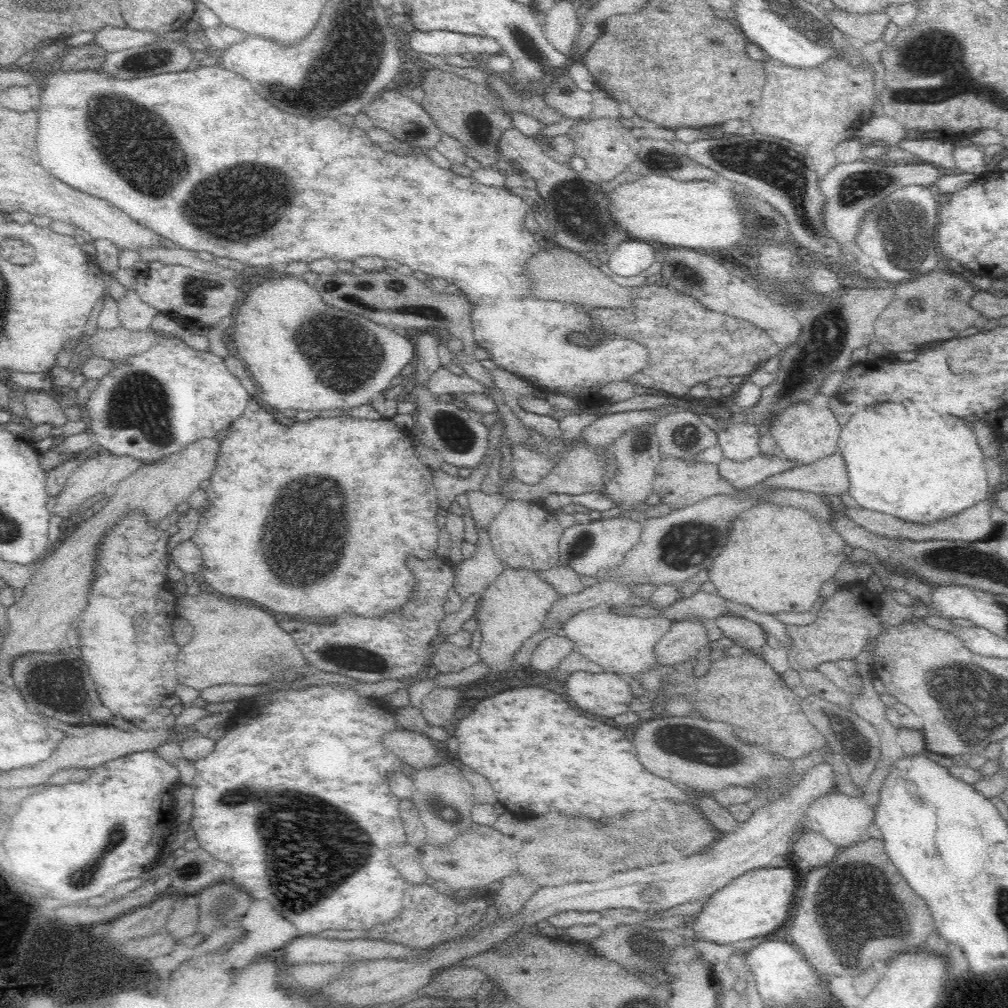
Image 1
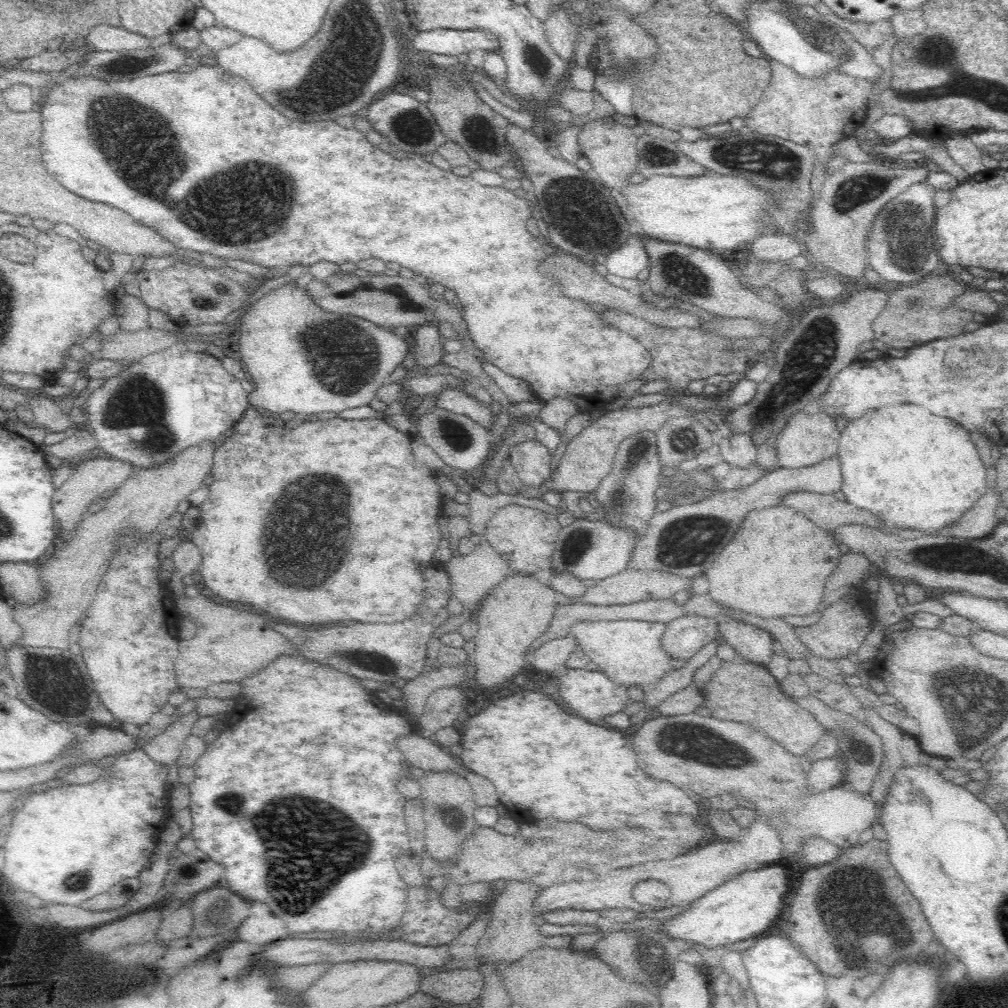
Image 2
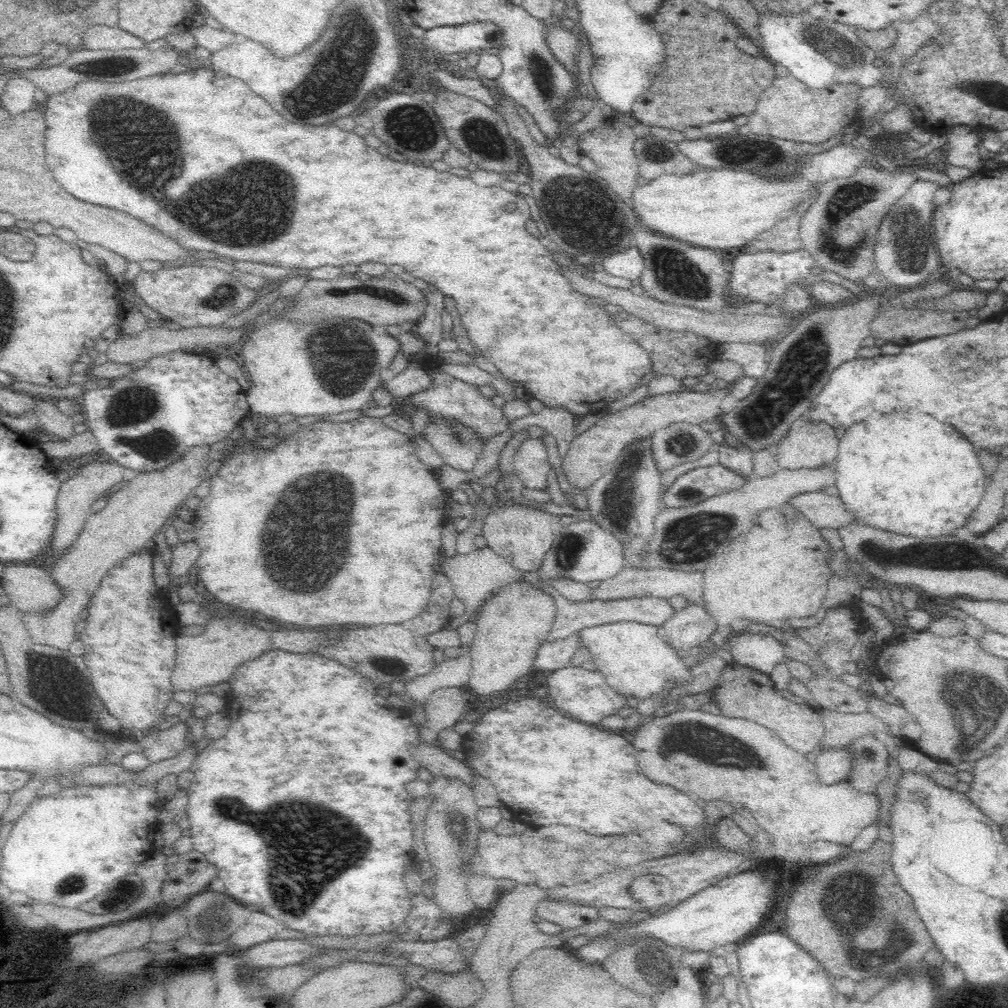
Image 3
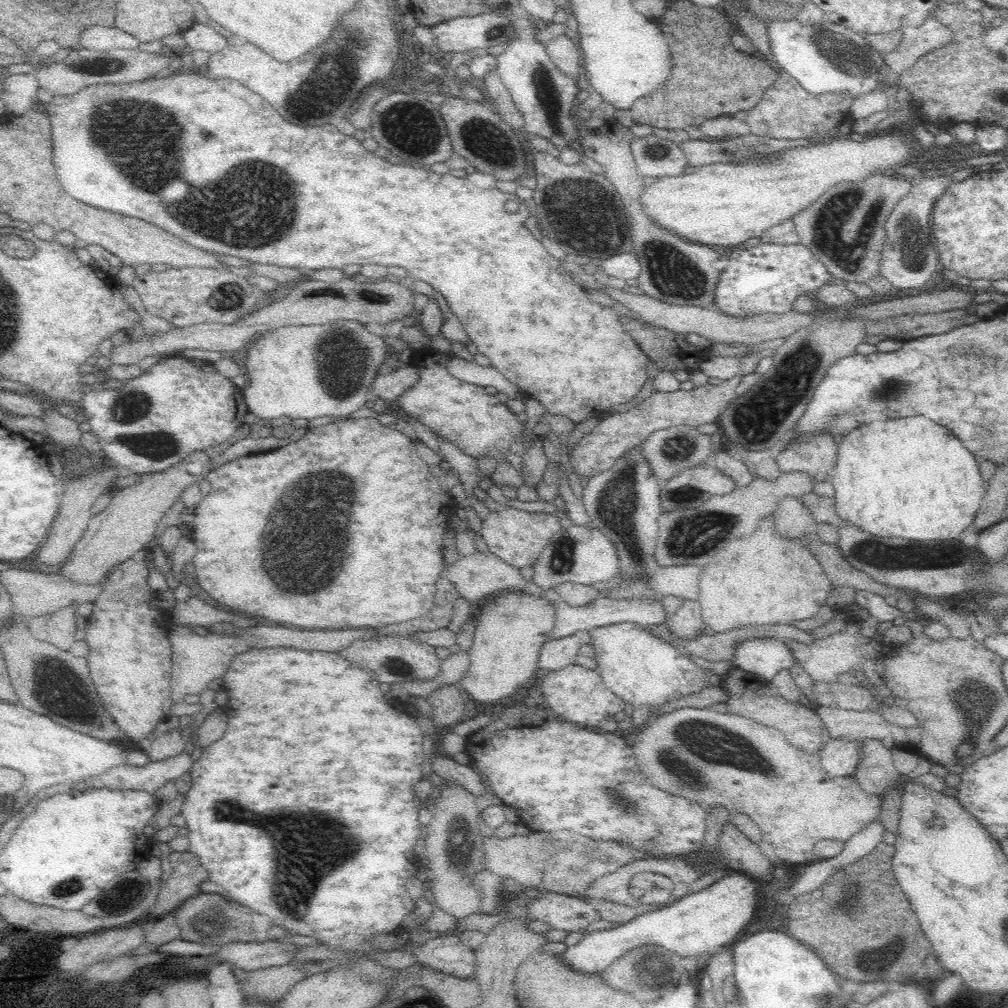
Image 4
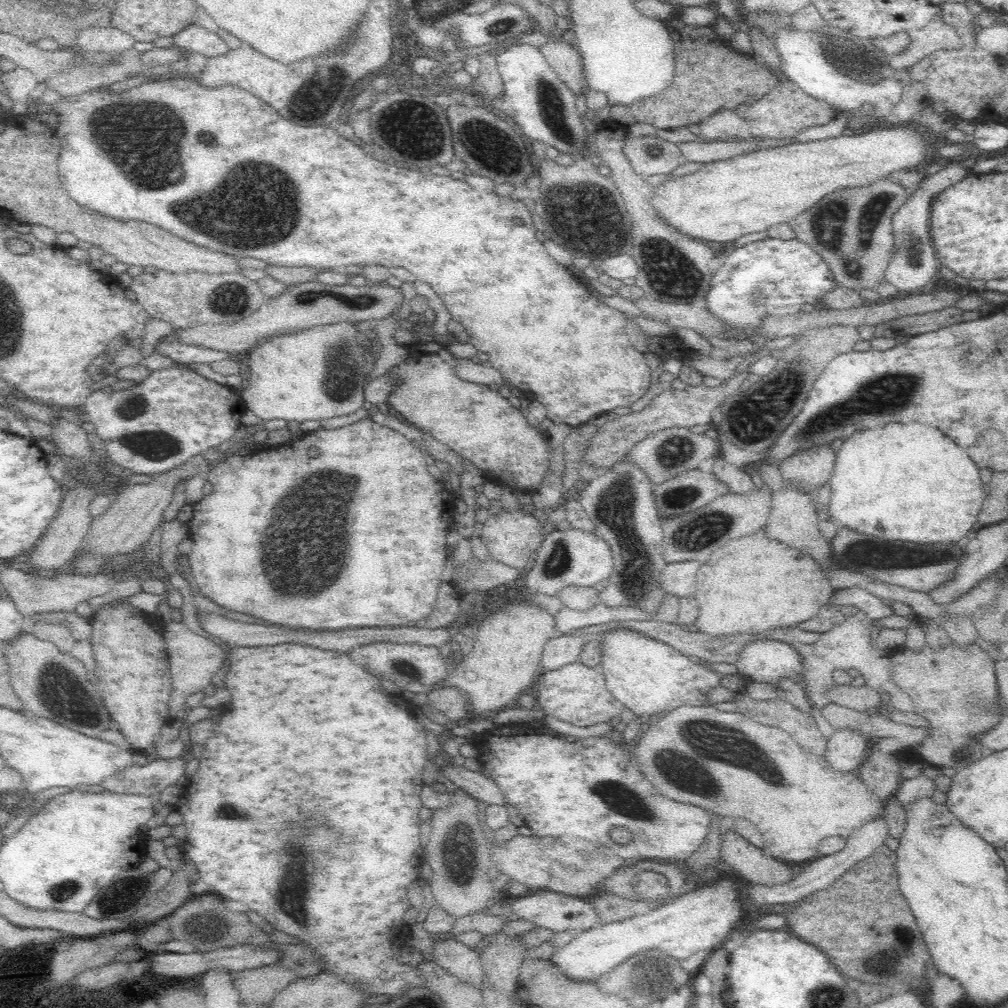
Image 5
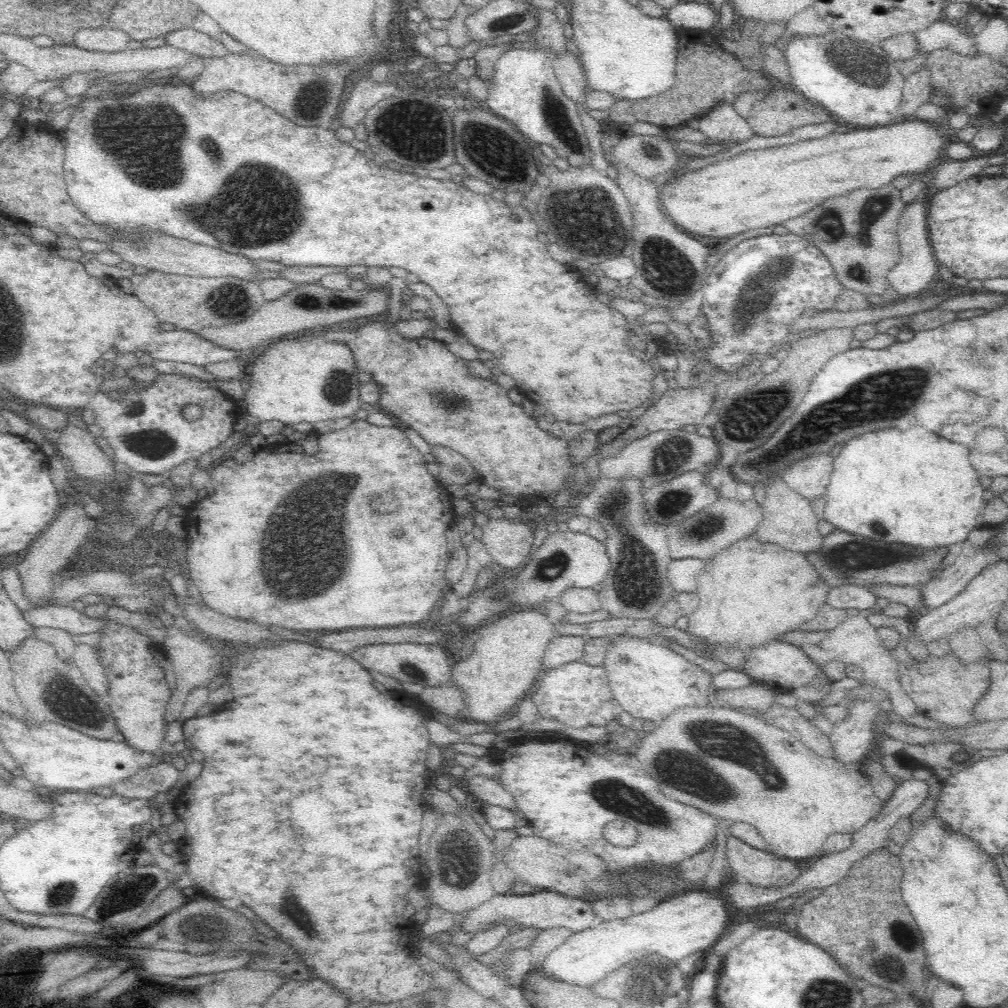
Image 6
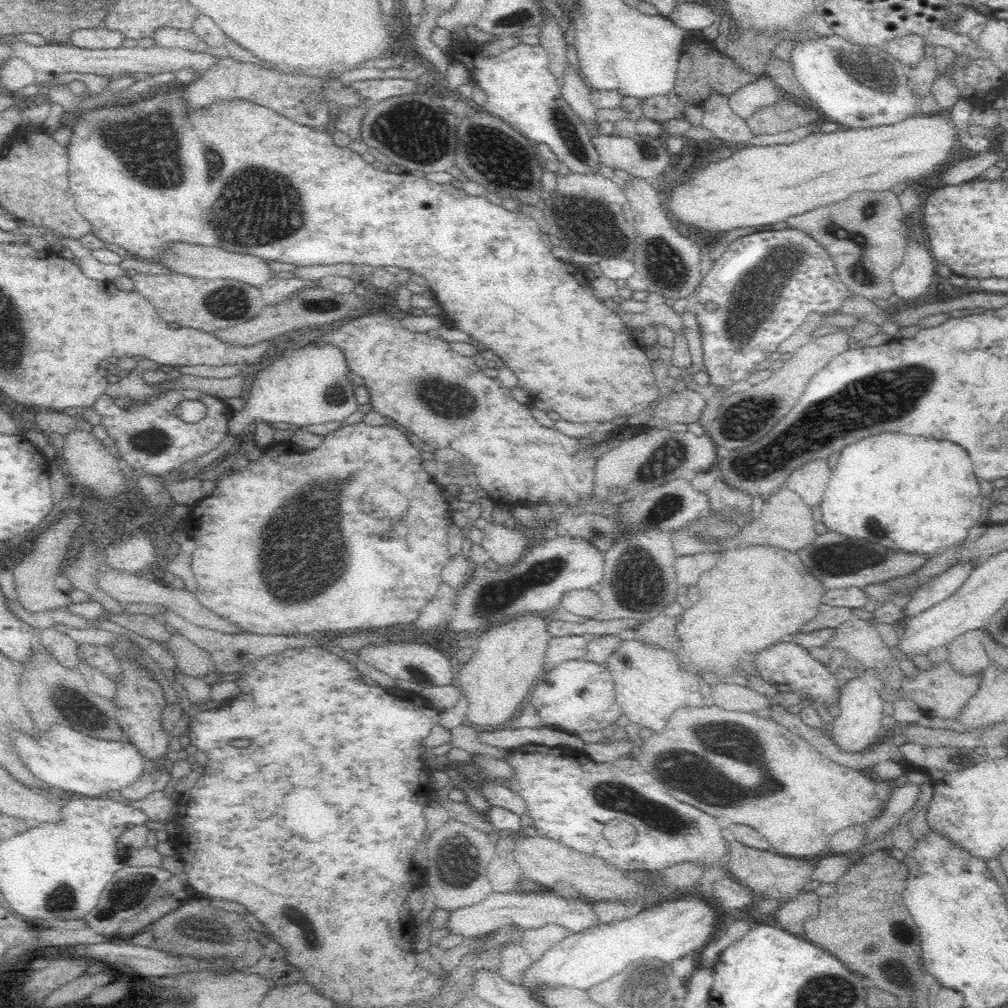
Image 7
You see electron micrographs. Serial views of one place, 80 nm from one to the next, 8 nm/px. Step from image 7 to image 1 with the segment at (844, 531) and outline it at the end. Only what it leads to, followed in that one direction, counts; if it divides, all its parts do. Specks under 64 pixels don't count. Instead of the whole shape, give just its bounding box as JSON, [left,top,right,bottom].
[838,400,989,524]

